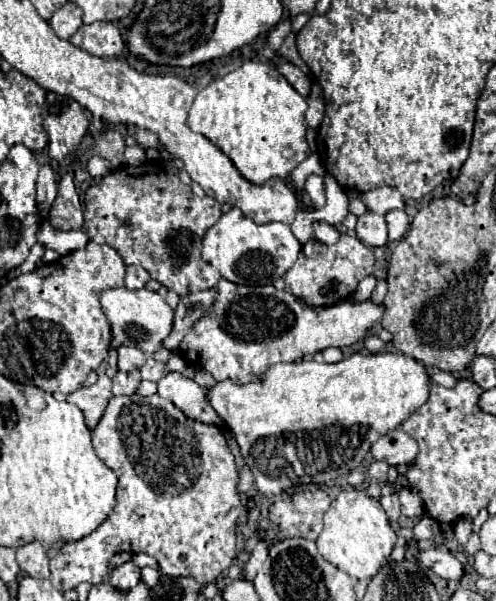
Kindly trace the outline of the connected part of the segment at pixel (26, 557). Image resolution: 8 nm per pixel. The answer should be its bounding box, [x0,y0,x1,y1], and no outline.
[17,541,49,579]

